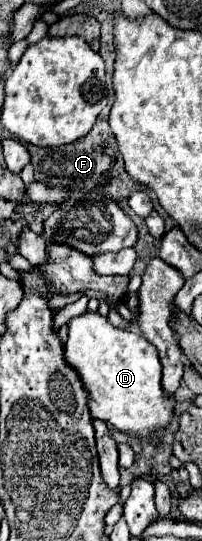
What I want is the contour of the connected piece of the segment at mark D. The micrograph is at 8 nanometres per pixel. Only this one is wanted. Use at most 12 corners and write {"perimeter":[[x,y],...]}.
{"perimeter":[[87,311],[65,359],[93,419],[157,443],[175,415],[157,349]]}

